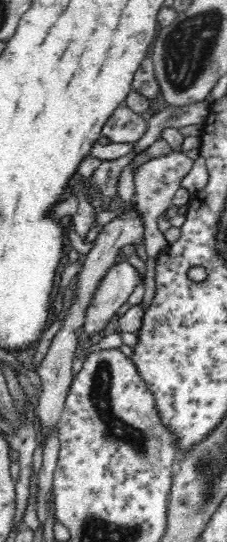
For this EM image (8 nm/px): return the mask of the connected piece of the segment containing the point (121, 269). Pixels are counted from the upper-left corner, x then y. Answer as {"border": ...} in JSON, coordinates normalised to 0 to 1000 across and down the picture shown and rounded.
{"border":[[[568,483],[498,485],[436,526],[419,530],[392,563],[374,570],[366,613],[383,624],[410,624],[458,611],[467,601],[507,585],[515,572],[551,555],[564,555],[577,537],[604,522],[612,502]]]}

